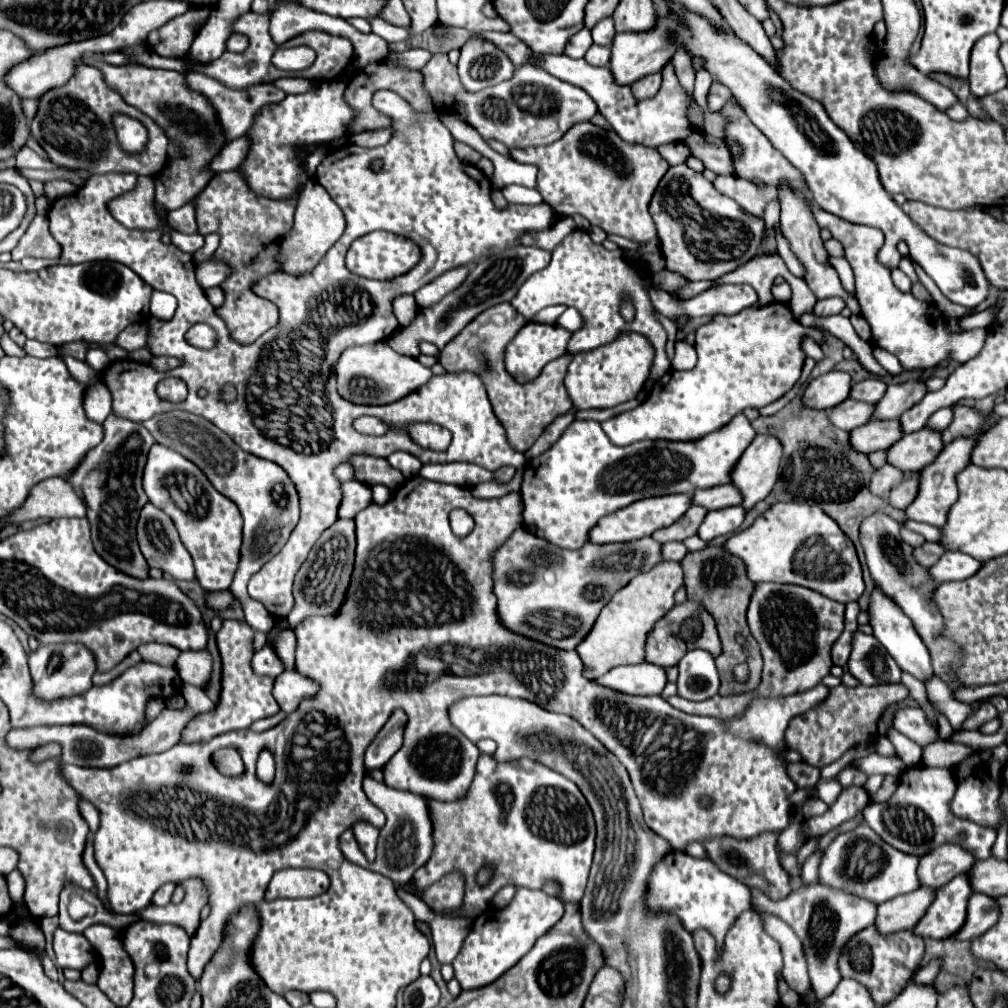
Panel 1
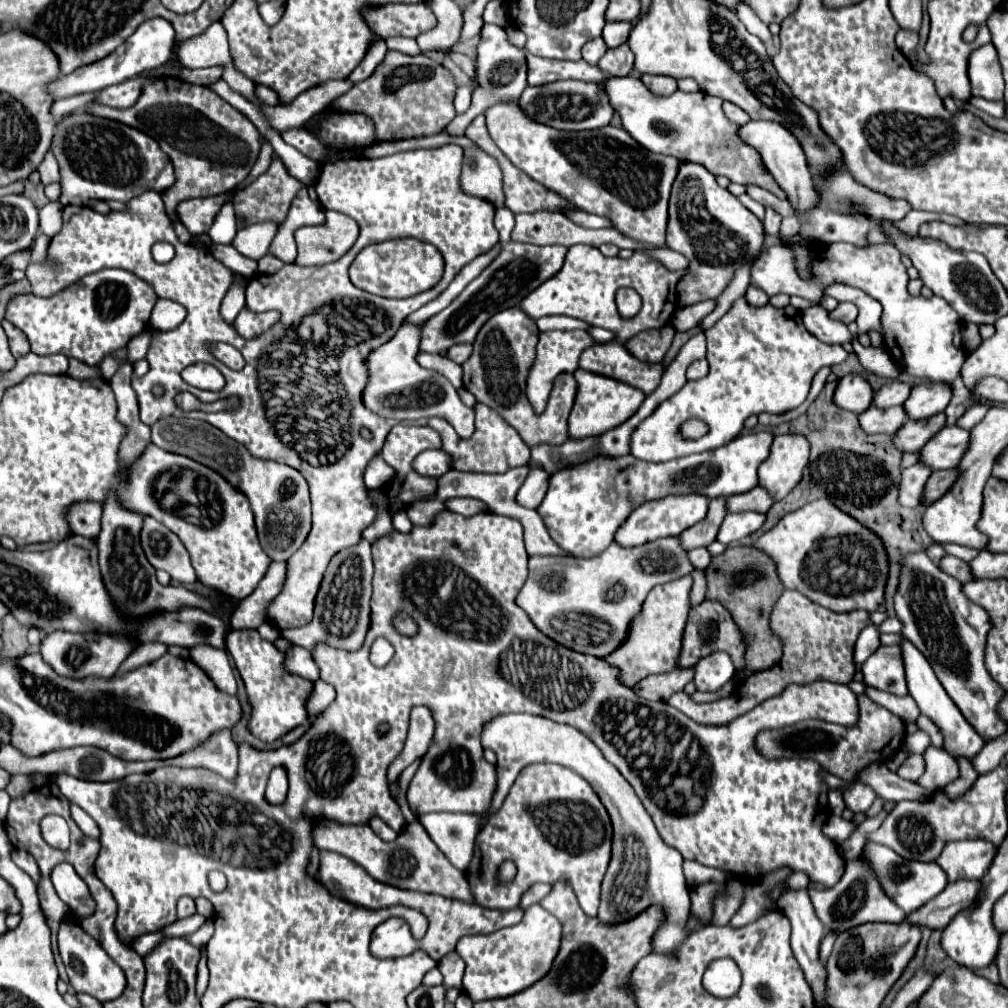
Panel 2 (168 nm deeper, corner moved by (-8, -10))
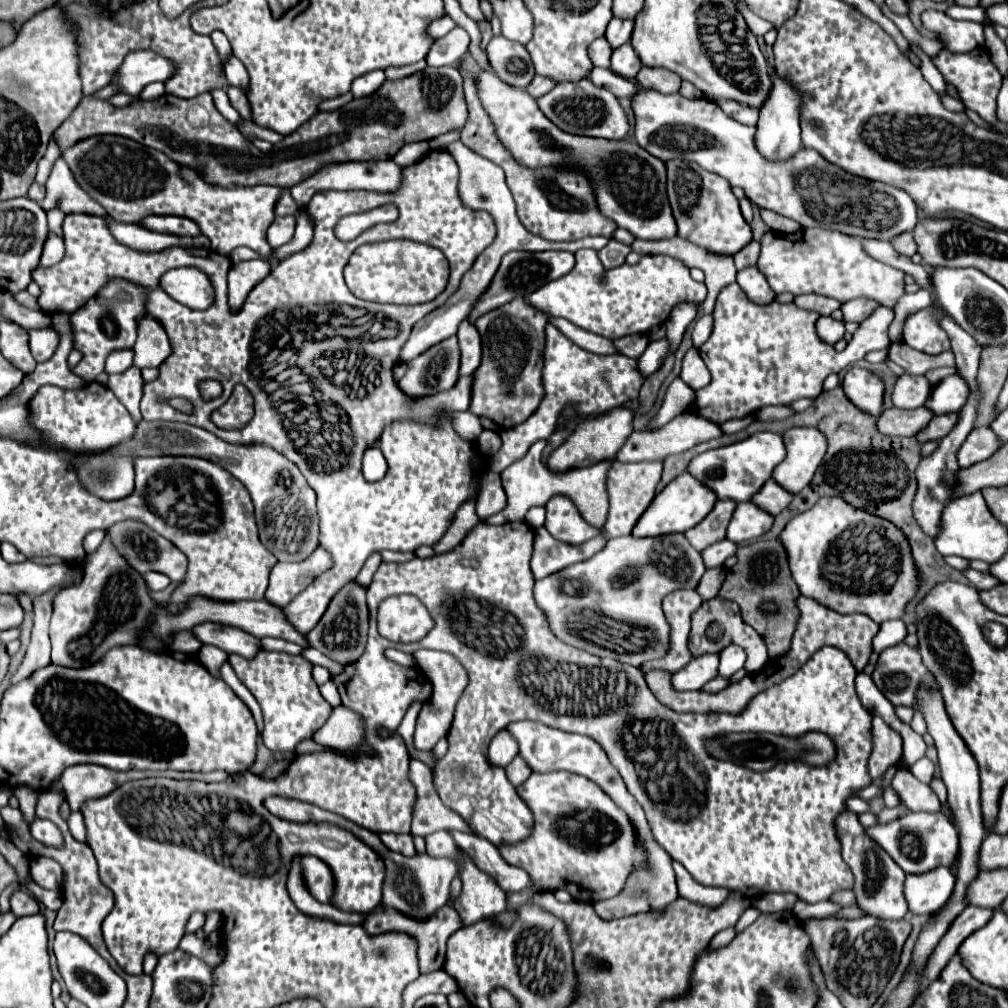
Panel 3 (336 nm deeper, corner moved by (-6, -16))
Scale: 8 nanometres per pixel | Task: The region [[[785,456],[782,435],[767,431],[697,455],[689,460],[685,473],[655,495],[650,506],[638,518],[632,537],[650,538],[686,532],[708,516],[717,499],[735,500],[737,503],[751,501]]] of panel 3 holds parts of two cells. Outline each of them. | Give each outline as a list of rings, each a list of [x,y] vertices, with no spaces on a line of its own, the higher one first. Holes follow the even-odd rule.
[[[763,431],[729,446],[697,455],[689,460],[685,473],[691,474],[700,484],[712,490],[717,499],[735,500],[737,503],[748,502],[771,477],[774,468],[785,460],[785,456],[782,435]]]
[[[682,473],[655,495],[650,506],[638,518],[631,535],[634,538],[650,538],[686,532],[708,516],[715,502],[717,496],[712,490],[700,484],[691,474]]]

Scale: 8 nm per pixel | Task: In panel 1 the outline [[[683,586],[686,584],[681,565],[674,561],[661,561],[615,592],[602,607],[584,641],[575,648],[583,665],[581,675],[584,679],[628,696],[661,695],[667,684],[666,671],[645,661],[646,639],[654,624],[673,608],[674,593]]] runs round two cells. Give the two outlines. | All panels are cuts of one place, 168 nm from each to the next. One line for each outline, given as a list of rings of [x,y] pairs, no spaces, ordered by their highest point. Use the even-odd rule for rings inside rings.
[[[661,561],[652,569],[638,574],[624,588],[612,595],[602,607],[592,629],[575,651],[583,665],[584,679],[596,681],[611,668],[640,664],[645,661],[645,644],[649,630],[675,605],[674,593],[686,586],[678,562]]]
[[[642,662],[611,668],[596,679],[596,684],[628,696],[661,695],[667,684],[665,668],[656,664]]]

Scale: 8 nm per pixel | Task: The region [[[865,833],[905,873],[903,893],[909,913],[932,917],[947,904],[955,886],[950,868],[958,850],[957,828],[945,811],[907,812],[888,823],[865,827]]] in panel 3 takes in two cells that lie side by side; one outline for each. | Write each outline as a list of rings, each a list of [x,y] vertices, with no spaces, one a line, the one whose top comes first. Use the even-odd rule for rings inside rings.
[[[945,811],[907,812],[888,823],[865,827],[865,833],[886,851],[904,873],[922,874],[940,866],[951,867],[958,850],[957,828]]]
[[[940,866],[922,874],[905,873],[903,893],[909,913],[930,918],[947,904],[956,879],[950,871]]]

